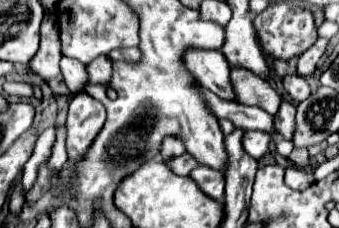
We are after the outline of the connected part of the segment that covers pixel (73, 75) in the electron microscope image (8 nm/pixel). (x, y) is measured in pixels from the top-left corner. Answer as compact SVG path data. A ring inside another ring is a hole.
M62 57L60 69L62 69L62 75L64 75L64 81L66 81L68 89L72 93L82 93L84 87L88 85L88 71L86 71L86 67L80 61L72 61L72 59Z

